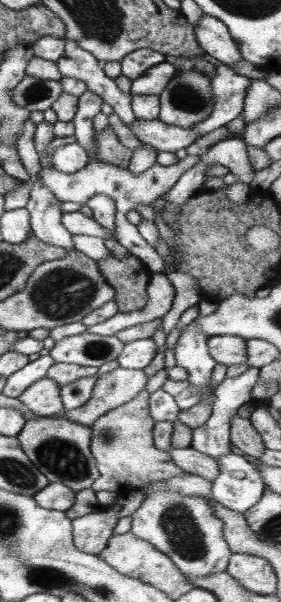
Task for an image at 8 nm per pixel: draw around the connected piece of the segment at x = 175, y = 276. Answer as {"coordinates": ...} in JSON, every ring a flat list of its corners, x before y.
{"coordinates":[[172,271,168,273,167,277,175,290,175,297,170,310,161,318,161,326,166,335,177,326,182,313,191,306,198,305,203,298,203,292,197,280,190,274]]}

